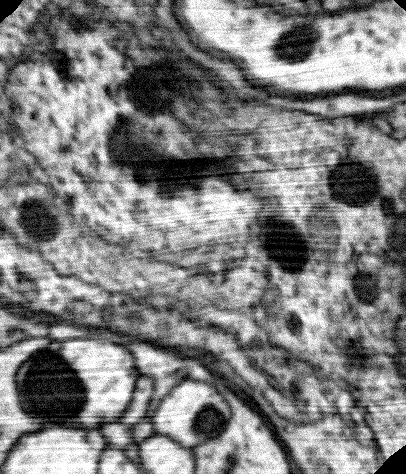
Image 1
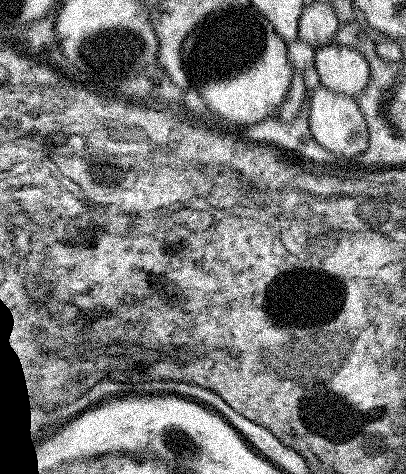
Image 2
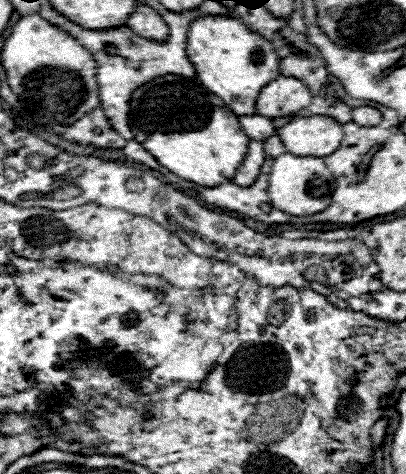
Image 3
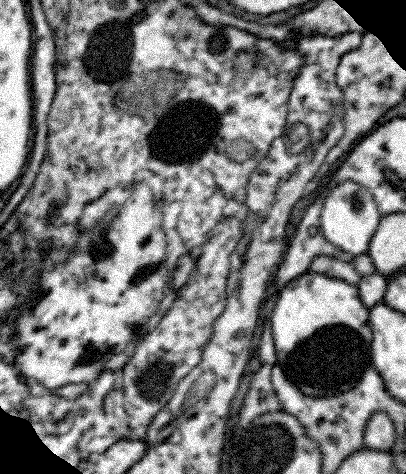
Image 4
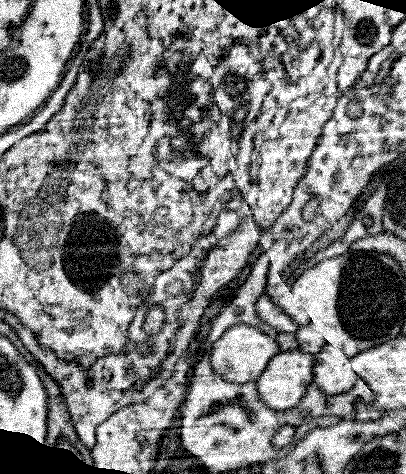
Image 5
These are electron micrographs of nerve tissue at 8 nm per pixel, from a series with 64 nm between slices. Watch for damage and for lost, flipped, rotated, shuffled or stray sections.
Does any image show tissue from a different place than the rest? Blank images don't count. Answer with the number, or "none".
none

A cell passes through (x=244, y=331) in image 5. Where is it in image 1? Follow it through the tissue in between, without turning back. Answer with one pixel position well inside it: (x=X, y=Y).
(x=189, y=414)

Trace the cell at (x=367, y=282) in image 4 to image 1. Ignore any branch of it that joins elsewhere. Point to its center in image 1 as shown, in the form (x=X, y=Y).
(x=117, y=435)

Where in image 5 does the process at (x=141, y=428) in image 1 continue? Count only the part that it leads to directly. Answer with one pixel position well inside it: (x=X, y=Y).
(x=287, y=341)

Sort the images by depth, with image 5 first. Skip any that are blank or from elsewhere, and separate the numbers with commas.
5, 2, 4, 3, 1

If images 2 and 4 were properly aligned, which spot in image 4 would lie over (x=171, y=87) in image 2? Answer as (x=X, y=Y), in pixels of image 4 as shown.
(x=264, y=376)

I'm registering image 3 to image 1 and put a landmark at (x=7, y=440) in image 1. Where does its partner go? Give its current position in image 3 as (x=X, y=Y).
(x=178, y=39)

